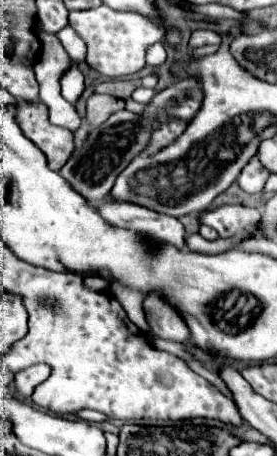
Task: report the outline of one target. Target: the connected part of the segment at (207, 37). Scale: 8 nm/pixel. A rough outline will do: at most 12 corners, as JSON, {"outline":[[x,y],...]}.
{"outline":[[197,29],[189,39],[191,49],[219,45],[213,29]]}

